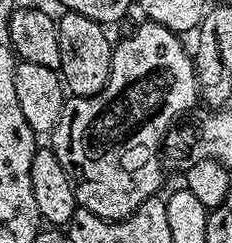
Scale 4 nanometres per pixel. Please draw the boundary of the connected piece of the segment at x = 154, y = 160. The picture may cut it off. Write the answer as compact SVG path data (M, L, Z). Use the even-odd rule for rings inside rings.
M144 20L142 22L143 25L139 25L135 29L135 33L131 33L127 38L124 39L123 42L116 44L111 51L111 74L109 75L109 79L107 80L107 86L101 90L97 95L93 95L92 97L72 97L68 96L66 100L63 102L63 110L61 111L61 119L57 119L57 127L49 134L49 147L54 151L57 155L57 159L61 159L61 167L65 167L65 171L68 175L71 176L72 182L75 186L75 203L78 208L88 209L89 211L93 211L93 215L97 215L98 217L104 217L106 221L124 221L129 215L133 215L133 211L137 211L137 207L141 207L141 203L145 203L149 200L150 197L156 196L160 192L159 188L163 185L163 173L165 174L165 165L161 160L161 153L159 157L159 148L163 145L163 136L166 135L167 129L169 130L174 126L175 122L179 120L180 117L185 113L190 113L192 110L196 108L195 103L200 100L200 92L199 92L199 83L195 74L195 63L192 57L192 54L189 52L189 49L186 49L185 46L182 45L180 34L174 33L173 31L169 31L165 27L161 27L155 21Z

